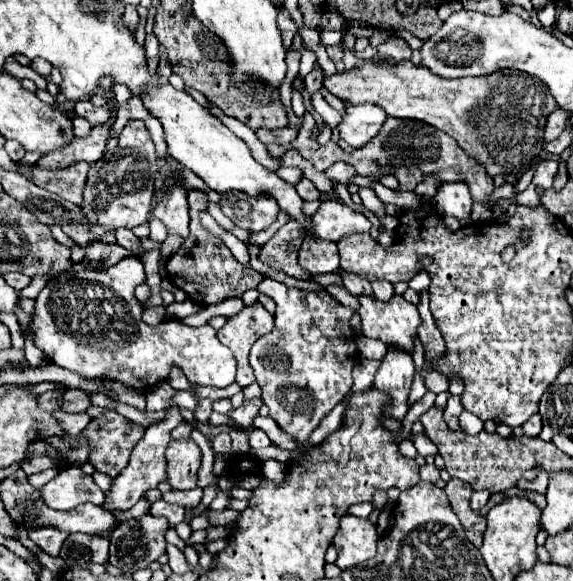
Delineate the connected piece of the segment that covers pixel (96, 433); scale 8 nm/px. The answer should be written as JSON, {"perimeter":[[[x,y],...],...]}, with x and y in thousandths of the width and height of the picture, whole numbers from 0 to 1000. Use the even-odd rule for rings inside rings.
{"perimeter":[[[190,706],[187,713],[162,719],[145,747],[155,750],[159,764],[159,802],[197,823],[218,806],[239,757],[253,747],[253,737]]]}

